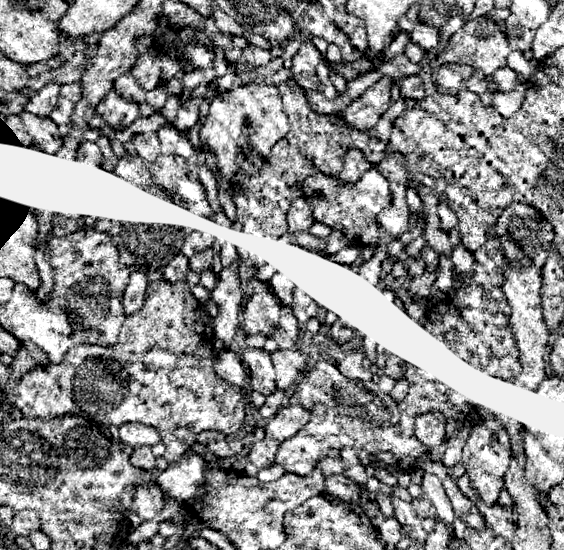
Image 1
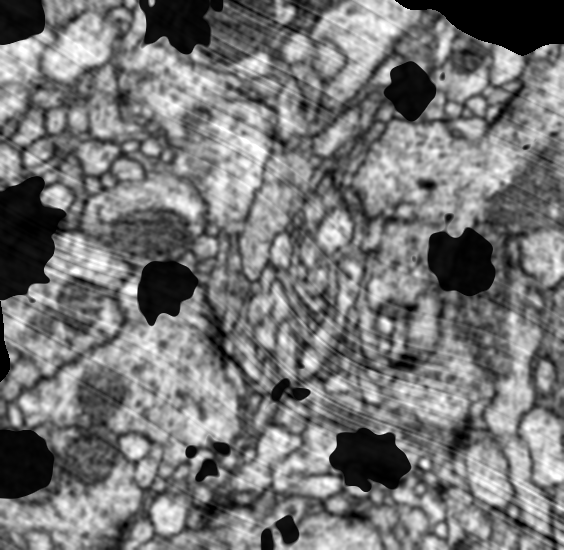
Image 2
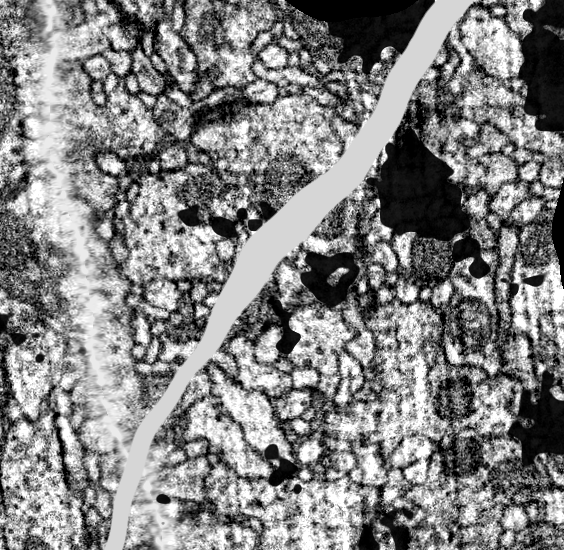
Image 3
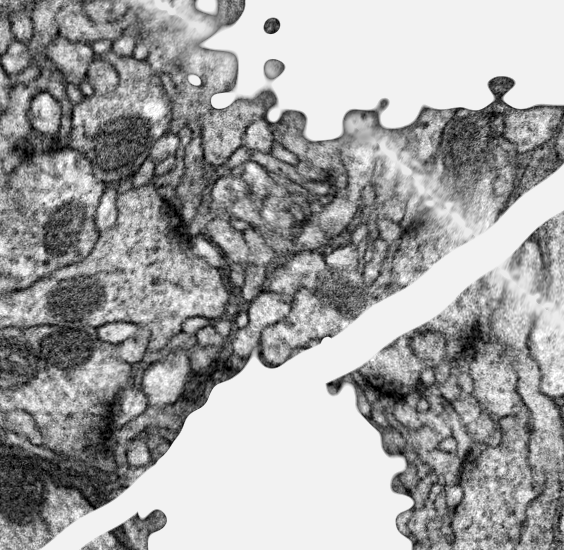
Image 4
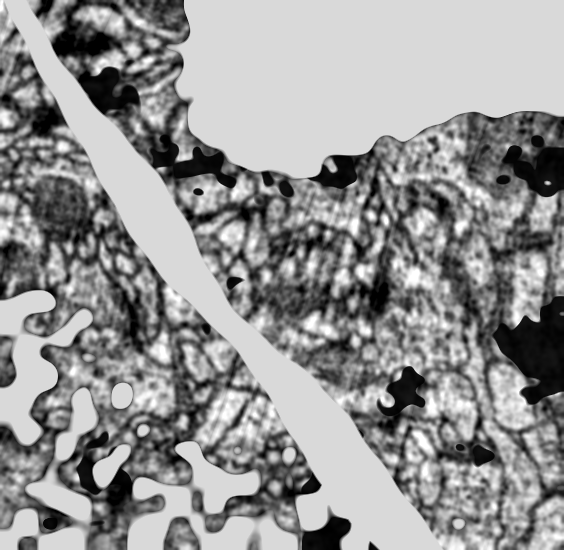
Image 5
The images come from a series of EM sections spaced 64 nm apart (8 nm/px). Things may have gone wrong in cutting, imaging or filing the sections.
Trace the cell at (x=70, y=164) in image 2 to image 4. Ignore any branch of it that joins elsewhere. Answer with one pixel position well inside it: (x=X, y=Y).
(x=58, y=87)

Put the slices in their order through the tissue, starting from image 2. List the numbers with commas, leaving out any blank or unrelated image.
2, 4, 1, 5, 3

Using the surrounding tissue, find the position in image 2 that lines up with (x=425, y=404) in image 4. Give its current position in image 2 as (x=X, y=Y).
(x=422, y=488)

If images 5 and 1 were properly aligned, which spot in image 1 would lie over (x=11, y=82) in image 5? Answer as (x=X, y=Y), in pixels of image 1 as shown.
(x=127, y=61)

